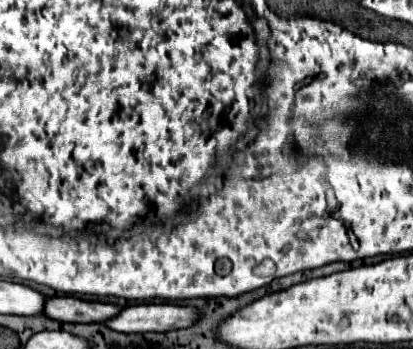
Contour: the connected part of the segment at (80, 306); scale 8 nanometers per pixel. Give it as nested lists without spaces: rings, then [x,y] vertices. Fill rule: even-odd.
[[[50,297],[44,303],[44,315],[60,321],[60,323],[100,323],[104,319],[114,317],[120,311],[120,307],[110,303],[98,303],[98,301],[82,301],[78,297]]]

